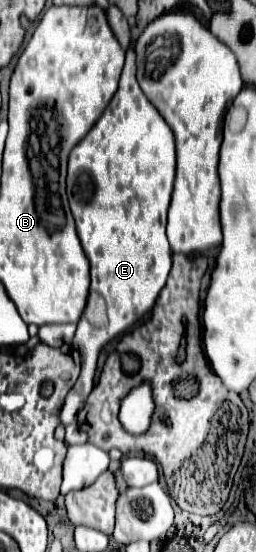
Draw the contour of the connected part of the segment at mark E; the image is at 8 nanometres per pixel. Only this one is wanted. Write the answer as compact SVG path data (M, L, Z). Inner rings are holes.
M128 48L126 50L126 64L124 64L124 70L122 70L122 76L120 76L120 86L114 94L114 98L110 100L110 104L106 106L104 114L98 118L98 122L94 124L94 128L84 136L84 140L80 144L74 146L74 150L70 152L70 160L68 160L68 200L70 200L70 210L74 214L74 220L76 220L76 230L78 230L78 238L82 242L82 248L90 260L90 276L92 276L92 284L90 284L90 290L98 292L104 300L106 300L106 310L108 310L108 324L106 326L84 326L84 318L82 322L78 322L78 328L76 328L76 334L74 334L74 348L80 352L82 356L82 374L76 382L76 386L68 392L66 400L64 400L64 406L62 406L62 412L60 412L60 418L62 418L62 424L72 424L76 422L76 414L78 410L84 406L92 386L94 386L94 372L96 372L96 360L98 360L98 354L100 350L116 336L124 334L126 330L130 330L148 310L152 310L160 290L164 288L166 284L166 276L170 272L170 266L172 266L172 250L170 250L170 244L166 240L166 212L170 206L170 196L172 196L172 186L174 186L174 172L176 172L176 152L174 152L174 134L170 130L170 126L166 124L166 120L160 116L160 112L148 102L148 98L144 96L144 92L140 90L138 86L138 80L136 80L136 52L134 48Z

